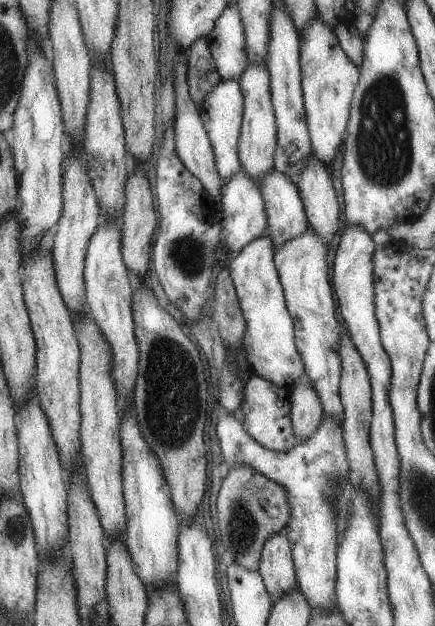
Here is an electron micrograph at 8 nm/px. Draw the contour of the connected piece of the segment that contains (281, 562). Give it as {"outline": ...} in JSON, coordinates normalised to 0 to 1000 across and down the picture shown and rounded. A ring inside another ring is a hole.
{"outline":[[[653,848],[625,853],[602,869],[598,891],[591,911],[625,960],[683,938],[667,869]]]}

